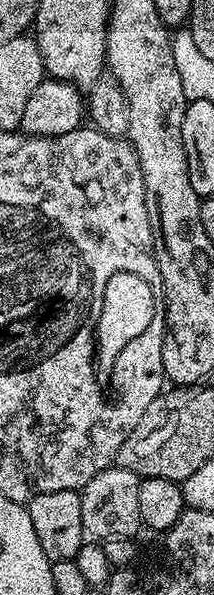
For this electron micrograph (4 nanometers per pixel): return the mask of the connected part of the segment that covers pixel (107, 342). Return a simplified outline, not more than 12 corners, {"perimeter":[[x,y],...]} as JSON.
{"perimeter":[[147,277],[108,280],[95,332],[96,376],[158,310]]}

